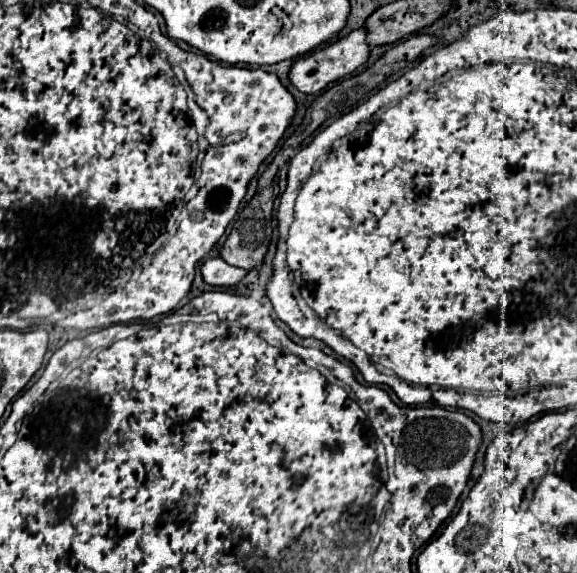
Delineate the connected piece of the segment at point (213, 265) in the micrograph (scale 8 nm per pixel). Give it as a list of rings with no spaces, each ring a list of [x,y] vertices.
[[[208,258],[202,264],[202,276],[212,286],[236,286],[246,274],[244,268],[230,266],[222,258]]]

